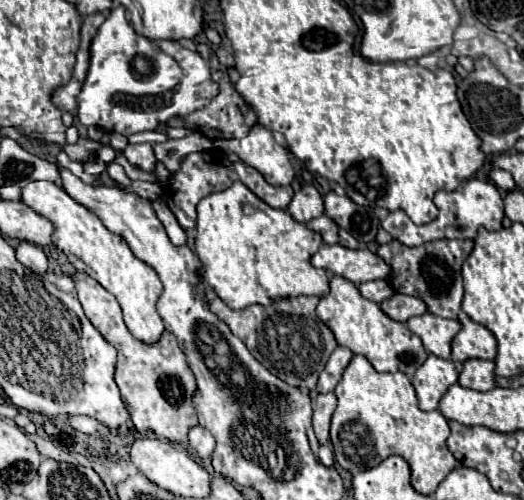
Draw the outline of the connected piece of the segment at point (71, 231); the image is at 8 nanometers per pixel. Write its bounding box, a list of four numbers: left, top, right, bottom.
[21,181,165,343]

